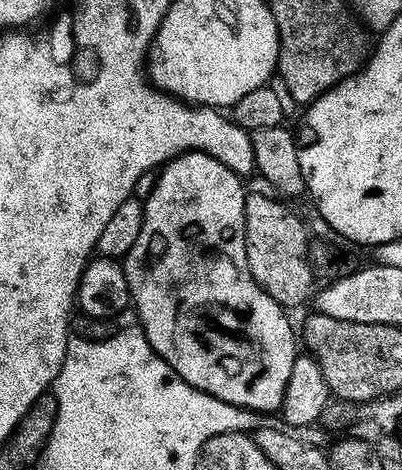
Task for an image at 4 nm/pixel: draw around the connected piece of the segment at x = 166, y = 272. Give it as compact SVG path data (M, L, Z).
M187 152L186 155L171 160L165 168L161 169L158 185L154 188L154 193L150 196L150 201L145 201L146 222L144 230L140 234L140 242L136 242L134 251L125 257L124 267L126 277L130 283L130 295L135 309L139 308L138 316L142 320L150 323L148 335L150 344L156 349L158 354L169 362L178 371L178 376L184 378L196 390L208 392L216 397L236 406L237 408L247 408L249 412L265 414L274 412L283 407L286 402L286 394L290 390L295 368L299 367L298 344L300 348L300 336L294 333L294 328L290 325L287 309L279 304L275 297L266 292L265 287L255 279L250 265L250 243L248 239L248 227L246 217L246 202L248 191L244 185L243 177L239 176L227 164L221 164L216 158L207 156L204 152Z

